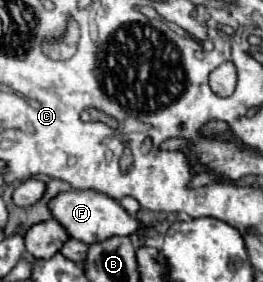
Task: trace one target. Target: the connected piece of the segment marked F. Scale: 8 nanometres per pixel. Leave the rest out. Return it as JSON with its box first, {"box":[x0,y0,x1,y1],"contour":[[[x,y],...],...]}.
{"box":[49,190,145,244],"contour":[[[97,190],[61,192],[55,200],[51,200],[49,206],[51,206],[55,220],[69,232],[69,236],[79,238],[79,242],[83,242],[83,244],[103,242],[113,236],[145,238],[145,230],[143,230],[141,222],[135,216],[131,216],[117,200],[113,200],[107,194],[101,194]]]}

